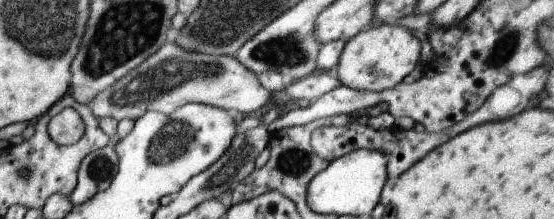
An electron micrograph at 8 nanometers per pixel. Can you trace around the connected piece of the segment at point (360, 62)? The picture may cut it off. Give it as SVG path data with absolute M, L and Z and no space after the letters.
M383 22L378 27L368 27L351 40L346 41L337 64L337 78L341 85L353 90L379 92L391 89L405 76L411 74L421 55L421 41L413 35L413 30L392 22Z

